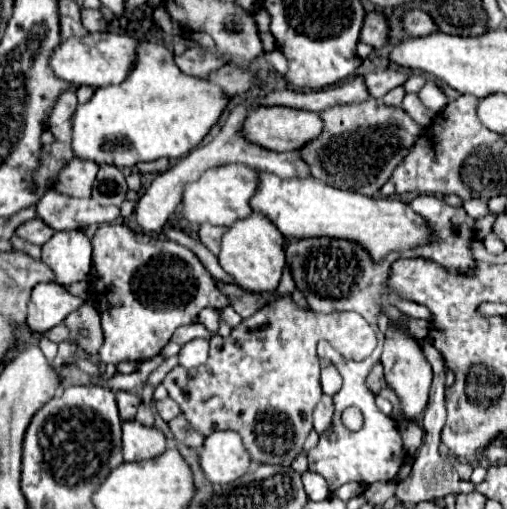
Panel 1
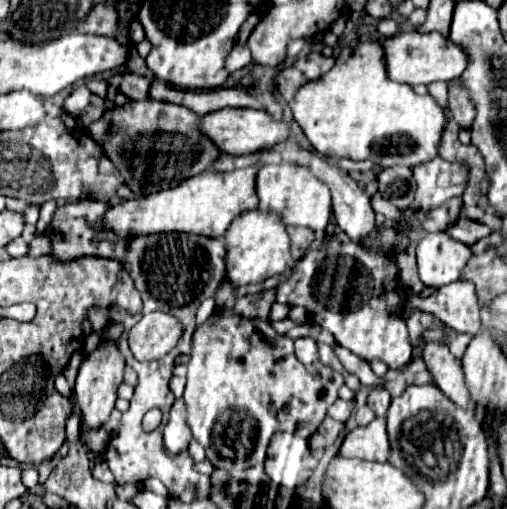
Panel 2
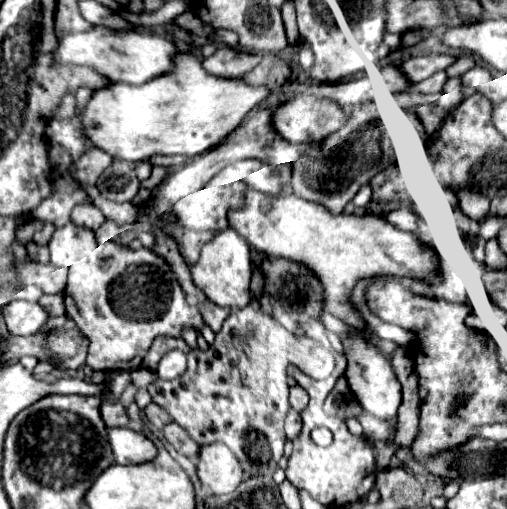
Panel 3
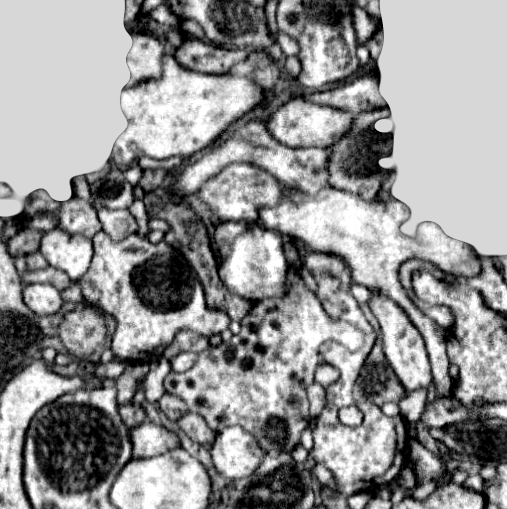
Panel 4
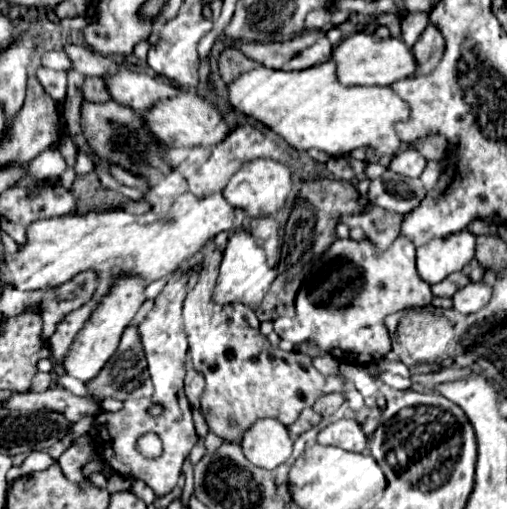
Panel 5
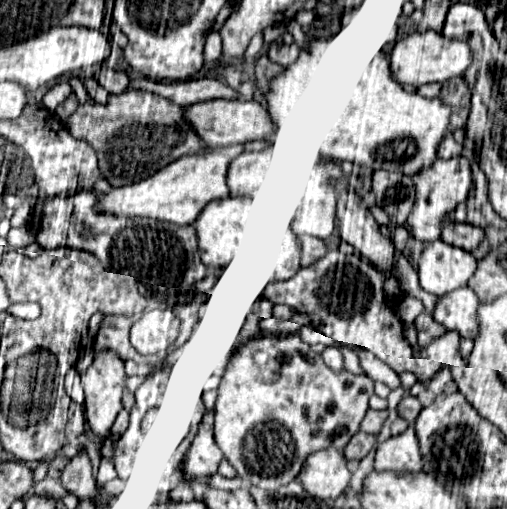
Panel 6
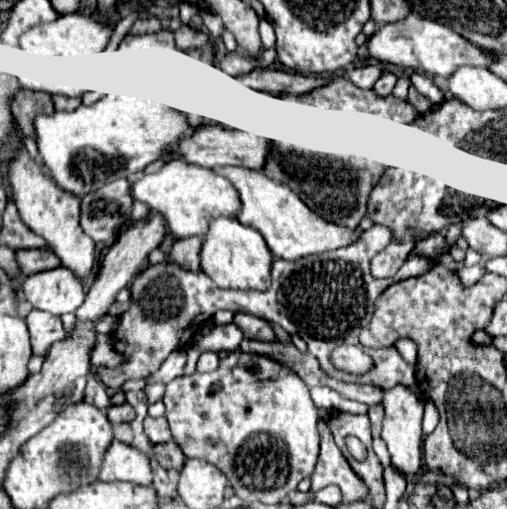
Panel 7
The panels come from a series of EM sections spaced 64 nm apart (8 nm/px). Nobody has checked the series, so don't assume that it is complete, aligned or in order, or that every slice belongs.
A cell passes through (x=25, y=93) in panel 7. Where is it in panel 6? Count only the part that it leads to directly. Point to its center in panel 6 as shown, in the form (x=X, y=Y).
(x=458, y=91)

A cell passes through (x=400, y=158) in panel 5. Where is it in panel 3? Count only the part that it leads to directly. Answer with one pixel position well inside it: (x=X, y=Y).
(x=89, y=165)

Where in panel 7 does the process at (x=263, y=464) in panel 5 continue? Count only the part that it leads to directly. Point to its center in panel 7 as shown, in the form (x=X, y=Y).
(x=201, y=487)

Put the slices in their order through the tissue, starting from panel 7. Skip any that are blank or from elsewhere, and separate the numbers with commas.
7, 6, 2, 1, 3, 4, 5

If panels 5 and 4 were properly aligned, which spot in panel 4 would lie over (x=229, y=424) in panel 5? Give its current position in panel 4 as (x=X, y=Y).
(x=280, y=429)

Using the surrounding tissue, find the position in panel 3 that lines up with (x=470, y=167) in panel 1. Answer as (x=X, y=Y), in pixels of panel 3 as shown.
(x=472, y=170)

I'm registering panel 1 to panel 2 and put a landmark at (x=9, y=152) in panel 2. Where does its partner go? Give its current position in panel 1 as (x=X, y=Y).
(x=497, y=152)

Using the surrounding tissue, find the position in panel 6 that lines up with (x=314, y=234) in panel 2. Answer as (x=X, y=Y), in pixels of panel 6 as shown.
(x=316, y=241)

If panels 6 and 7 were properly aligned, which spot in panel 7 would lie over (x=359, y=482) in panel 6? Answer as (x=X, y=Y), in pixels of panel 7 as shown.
(x=172, y=491)

